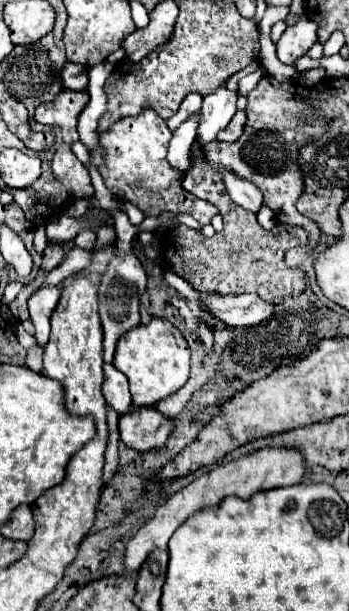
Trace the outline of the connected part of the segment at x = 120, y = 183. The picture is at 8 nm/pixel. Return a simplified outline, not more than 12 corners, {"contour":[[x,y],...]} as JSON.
{"contour":[[151,109],[99,135],[99,173],[145,217],[209,223],[219,209],[181,189],[171,129]]}

